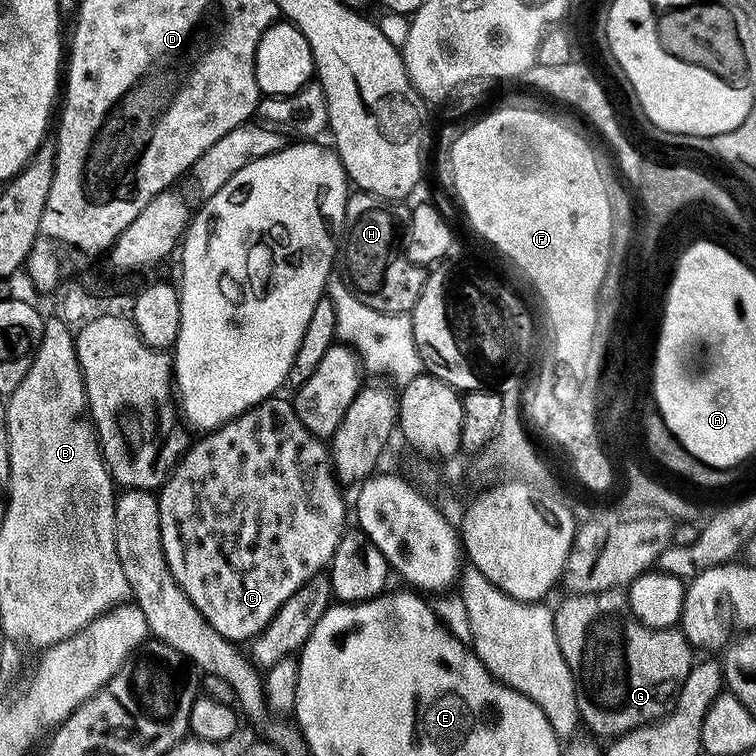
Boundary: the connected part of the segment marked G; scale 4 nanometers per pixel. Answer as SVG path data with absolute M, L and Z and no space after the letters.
M620 590L568 594L564 598L554 608L556 634L558 646L576 684L577 710L583 727L597 732L592 733L597 737L615 738L643 724L655 724L667 716L694 663L694 649L683 632L671 628L648 628L640 623L639 618L628 609L627 595Z

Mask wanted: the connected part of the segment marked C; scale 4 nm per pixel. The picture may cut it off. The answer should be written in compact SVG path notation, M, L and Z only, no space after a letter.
M280 394L270 396L233 420L226 421L220 428L201 435L201 440L197 444L195 441L181 456L167 482L158 490L158 522L162 526L162 554L166 554L166 566L170 566L170 574L174 574L174 582L178 582L186 598L198 606L197 615L206 618L222 638L233 642L248 642L259 635L296 590L331 565L334 550L338 550L338 542L346 531L344 523L350 520L350 508L344 505L344 496L340 493L342 485L336 478L336 469L332 467L329 445L302 424L295 413L293 401L282 397Z

